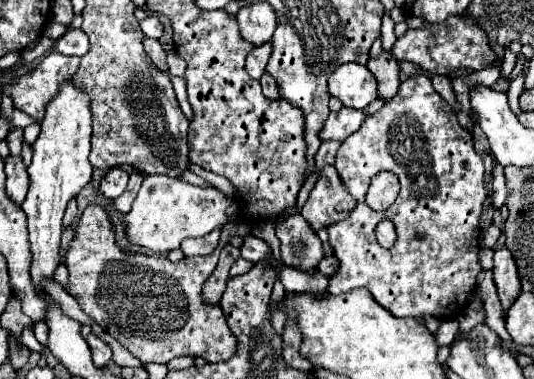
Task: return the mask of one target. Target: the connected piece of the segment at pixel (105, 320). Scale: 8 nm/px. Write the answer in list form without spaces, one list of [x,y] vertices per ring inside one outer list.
[[[89,205],[75,229],[75,239],[65,253],[65,265],[69,269],[69,293],[79,301],[83,311],[95,319],[111,337],[115,337],[125,349],[131,351],[141,363],[169,363],[173,357],[203,357],[207,363],[219,363],[223,359],[231,359],[237,351],[237,341],[225,323],[225,315],[219,305],[203,303],[201,287],[207,277],[213,273],[221,249],[229,243],[231,237],[245,237],[251,233],[251,225],[245,221],[231,221],[223,225],[219,245],[211,255],[205,257],[185,257],[177,263],[167,257],[147,257],[147,255],[131,255],[121,251],[115,245],[113,229],[109,215],[99,205]]]

